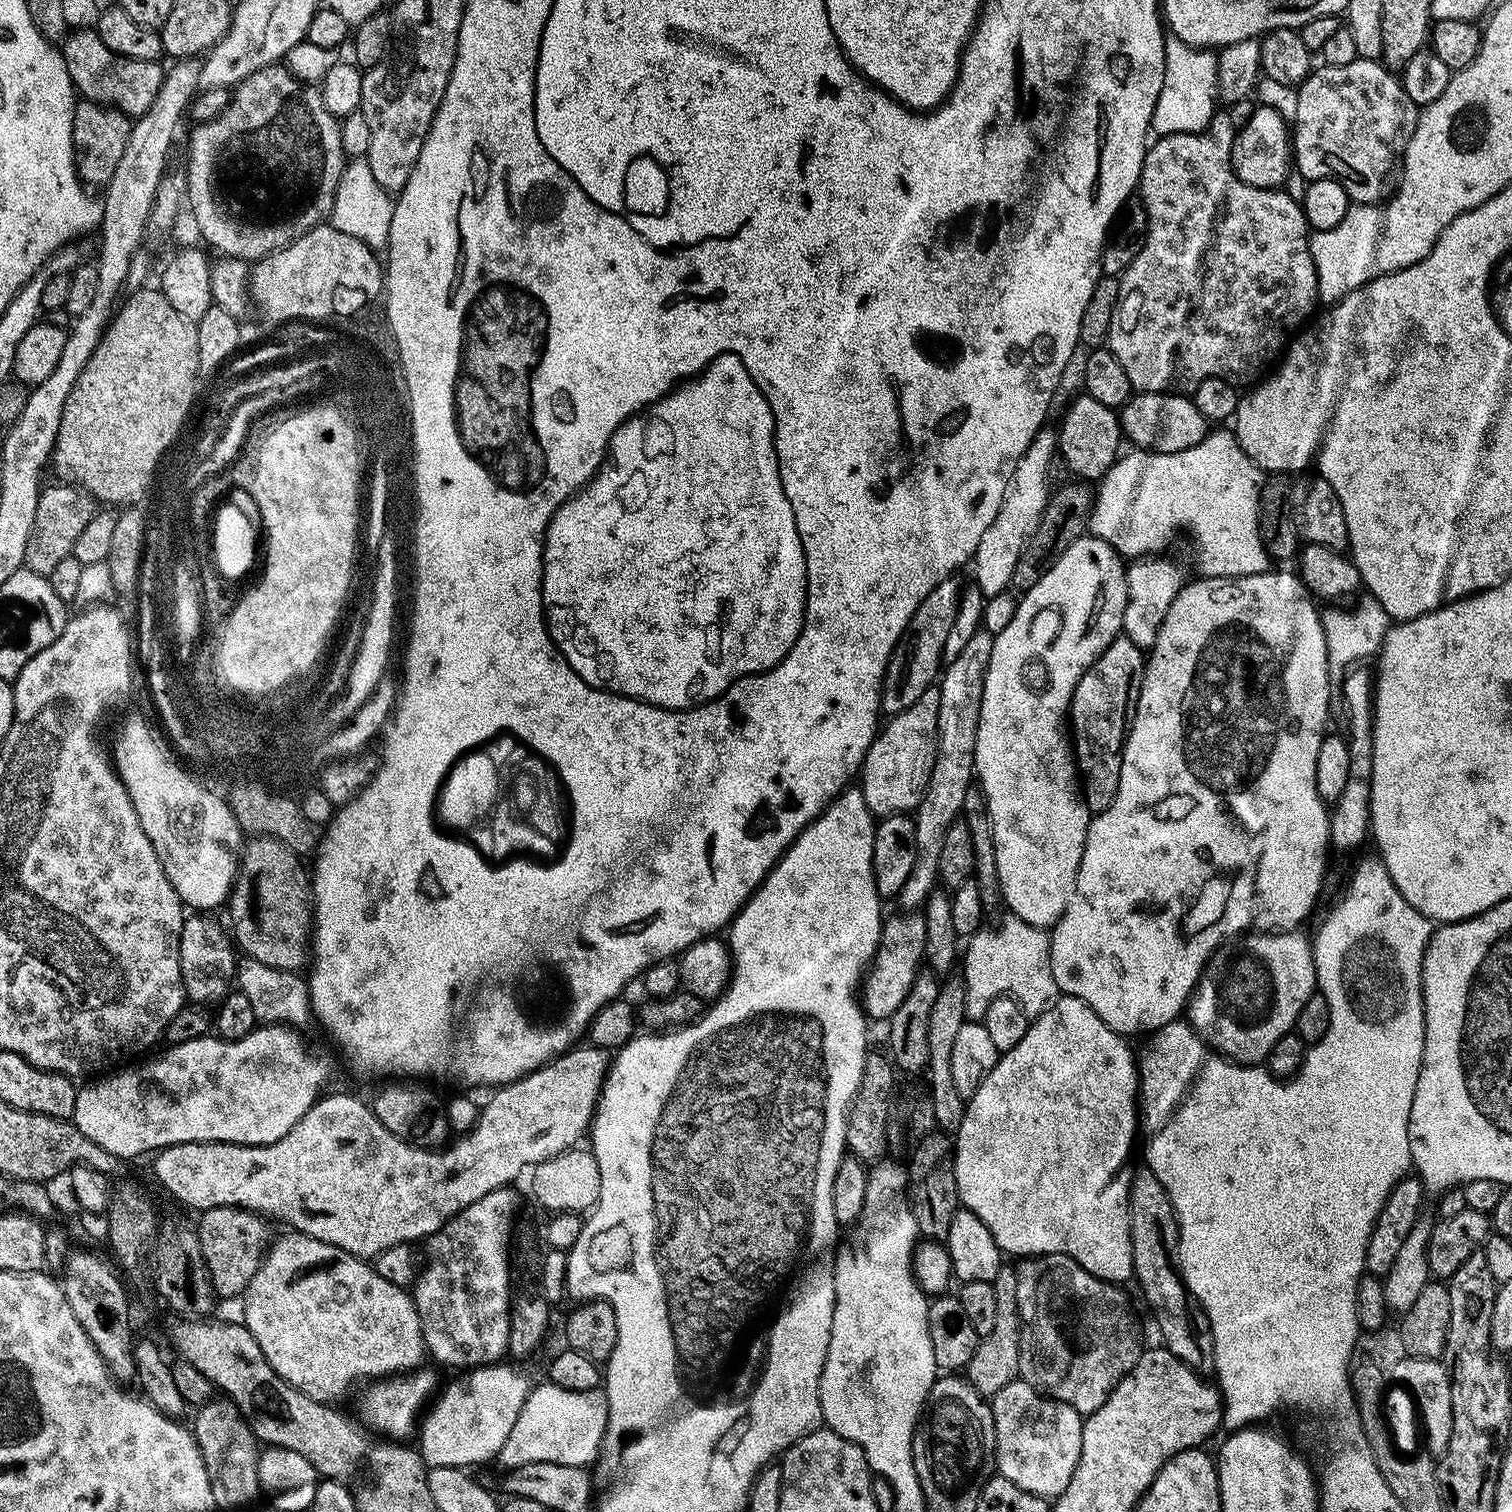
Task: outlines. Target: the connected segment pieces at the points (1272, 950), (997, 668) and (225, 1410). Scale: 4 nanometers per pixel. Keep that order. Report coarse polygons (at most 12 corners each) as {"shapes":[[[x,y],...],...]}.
{"shapes":[[[1248,934],[1212,957],[1193,1032],[1260,1066],[1318,988],[1309,937]],[[1083,535],[995,635],[973,764],[1000,895],[1040,929],[1090,823],[1072,695],[1126,564]],[[227,1398],[195,1409],[217,1509],[261,1495],[258,1441]]]}

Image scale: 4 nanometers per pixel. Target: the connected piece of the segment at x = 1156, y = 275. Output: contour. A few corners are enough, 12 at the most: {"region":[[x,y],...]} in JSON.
{"region":[[1237,131],[1145,151],[1106,345],[1136,392],[1255,385],[1318,305]]}

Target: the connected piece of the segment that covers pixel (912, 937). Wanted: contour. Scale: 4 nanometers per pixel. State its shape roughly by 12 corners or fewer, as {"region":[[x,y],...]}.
{"region":[[919,911],[883,921],[862,980],[869,1021],[891,1020],[925,963]]}

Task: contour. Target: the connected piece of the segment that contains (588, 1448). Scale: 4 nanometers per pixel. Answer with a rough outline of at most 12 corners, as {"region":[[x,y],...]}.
{"region":[[543,1382],[502,1446],[504,1470],[597,1463],[608,1425],[600,1388]]}

